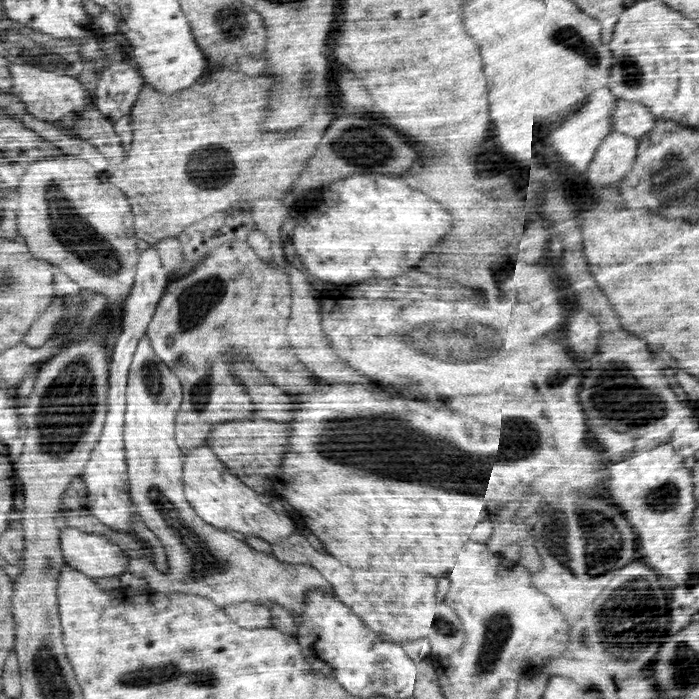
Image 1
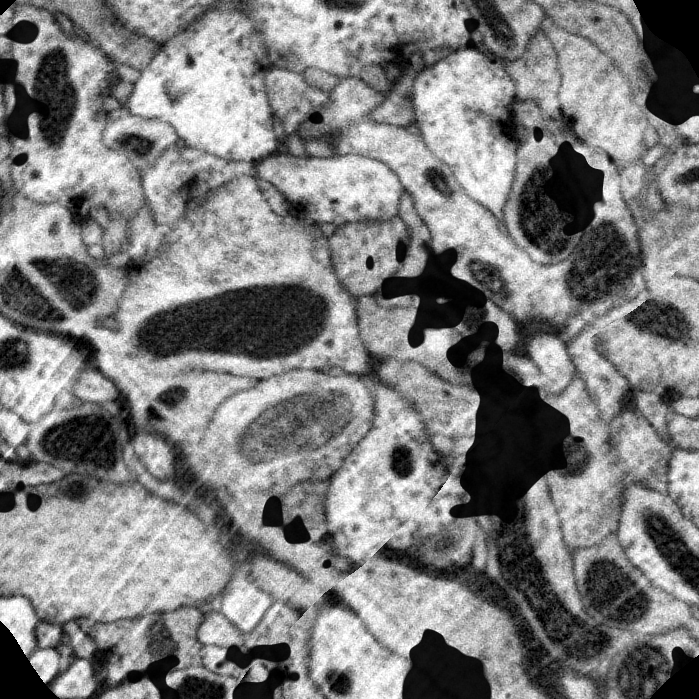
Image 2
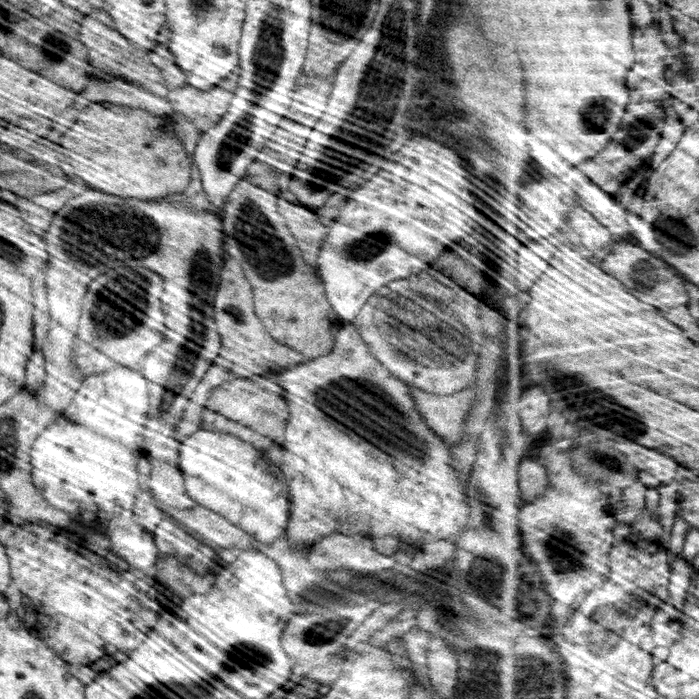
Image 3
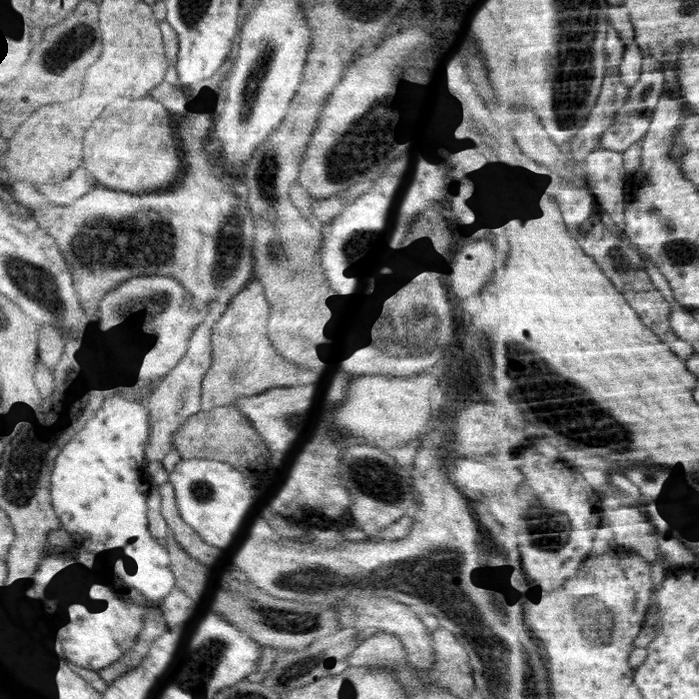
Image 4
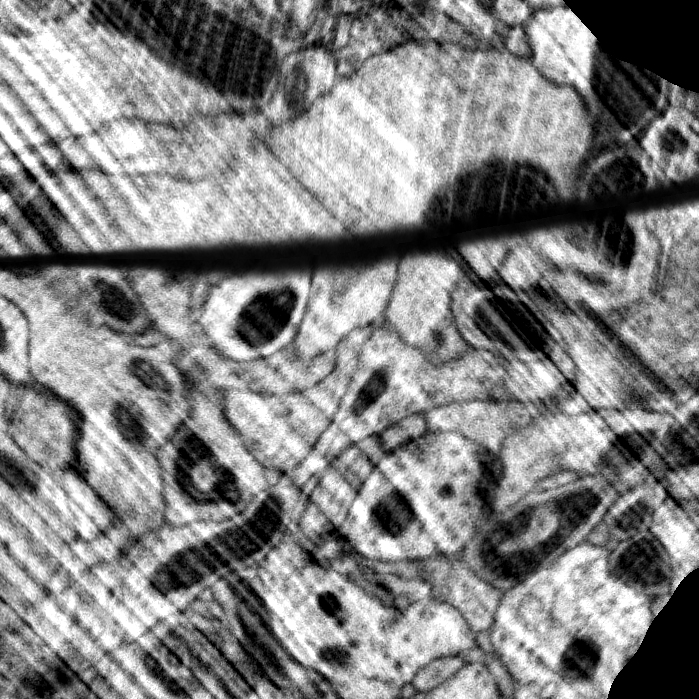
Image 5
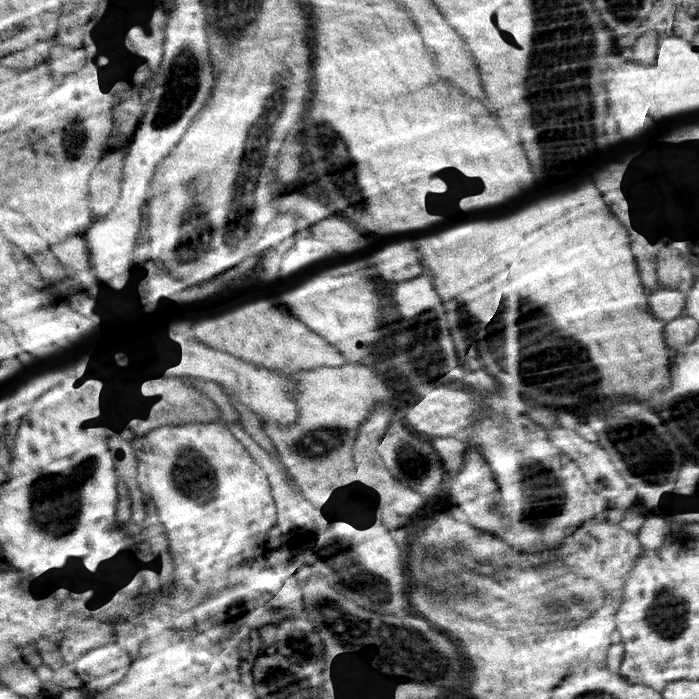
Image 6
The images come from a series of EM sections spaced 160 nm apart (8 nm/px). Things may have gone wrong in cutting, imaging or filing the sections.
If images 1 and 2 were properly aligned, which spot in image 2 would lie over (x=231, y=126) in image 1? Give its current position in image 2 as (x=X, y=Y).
(x=574, y=503)

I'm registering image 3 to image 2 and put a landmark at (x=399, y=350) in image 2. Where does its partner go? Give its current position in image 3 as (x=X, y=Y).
(x=311, y=318)

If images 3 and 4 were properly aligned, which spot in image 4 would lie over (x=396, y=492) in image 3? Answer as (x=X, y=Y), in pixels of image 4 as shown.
(x=368, y=490)

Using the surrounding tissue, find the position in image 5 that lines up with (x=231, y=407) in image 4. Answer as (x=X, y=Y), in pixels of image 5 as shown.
(x=329, y=452)

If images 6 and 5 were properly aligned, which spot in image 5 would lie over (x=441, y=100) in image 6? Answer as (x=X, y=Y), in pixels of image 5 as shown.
(x=141, y=181)

